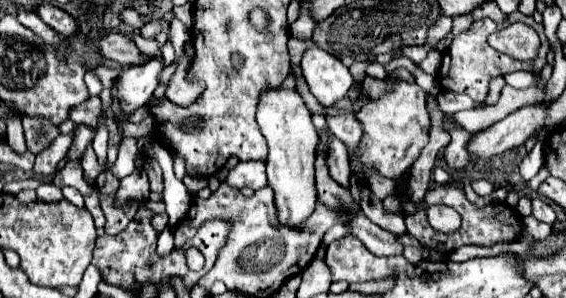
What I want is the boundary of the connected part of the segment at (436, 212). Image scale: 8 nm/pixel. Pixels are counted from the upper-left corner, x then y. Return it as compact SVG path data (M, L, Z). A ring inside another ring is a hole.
M424 206L424 210L428 212L428 220L430 220L430 224L434 224L436 230L446 232L446 234L452 230L458 230L460 216L452 208L448 208L448 206L430 206L430 208Z

